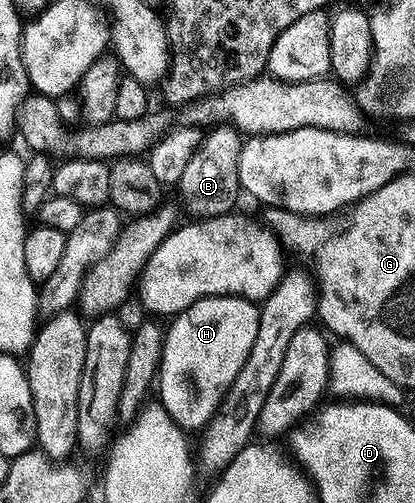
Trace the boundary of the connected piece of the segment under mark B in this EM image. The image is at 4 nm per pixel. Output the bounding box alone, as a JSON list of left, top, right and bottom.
[180,123,243,219]

